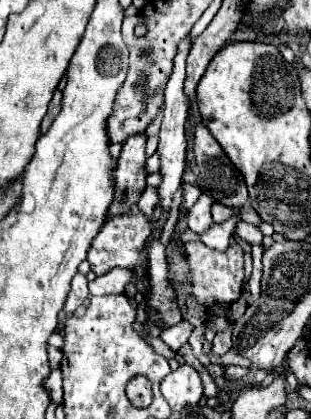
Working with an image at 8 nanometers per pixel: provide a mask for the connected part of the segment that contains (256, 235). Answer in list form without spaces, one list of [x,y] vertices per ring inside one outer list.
[[[239,221],[239,237],[245,239],[245,241],[249,241],[251,245],[259,245],[261,239],[263,239],[263,233],[257,227],[253,227],[251,223]]]

